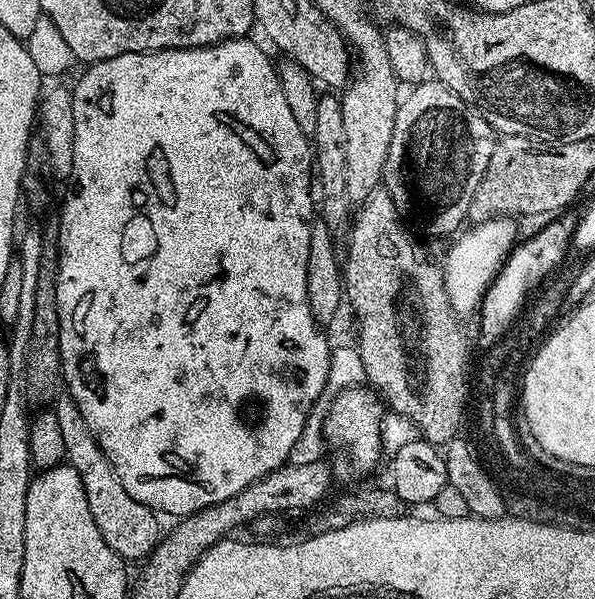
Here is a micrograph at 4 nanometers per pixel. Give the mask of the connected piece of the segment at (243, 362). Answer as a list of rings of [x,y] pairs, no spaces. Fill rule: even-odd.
[[[251,38],[222,40],[220,44],[211,44],[207,48],[170,48],[160,52],[126,52],[108,60],[99,60],[86,69],[87,73],[73,84],[73,170],[69,180],[71,193],[63,200],[63,209],[57,212],[60,222],[59,236],[59,281],[57,282],[57,306],[60,316],[59,353],[63,359],[62,379],[66,391],[81,410],[81,418],[89,422],[89,430],[97,438],[105,458],[113,466],[117,478],[121,478],[121,486],[137,498],[145,507],[162,514],[164,517],[182,518],[200,512],[202,508],[213,506],[217,502],[225,502],[225,498],[233,498],[233,494],[241,494],[245,486],[254,480],[261,479],[265,474],[275,472],[288,463],[290,450],[297,438],[302,436],[306,422],[312,415],[311,407],[318,396],[324,395],[326,379],[329,378],[330,356],[332,345],[327,345],[323,337],[324,330],[316,323],[311,313],[309,294],[306,293],[306,266],[309,257],[309,238],[311,237],[311,188],[313,192],[313,148],[309,143],[308,133],[293,118],[293,110],[289,110],[289,102],[285,102],[285,90],[281,90],[279,73],[276,65],[251,41]]]

